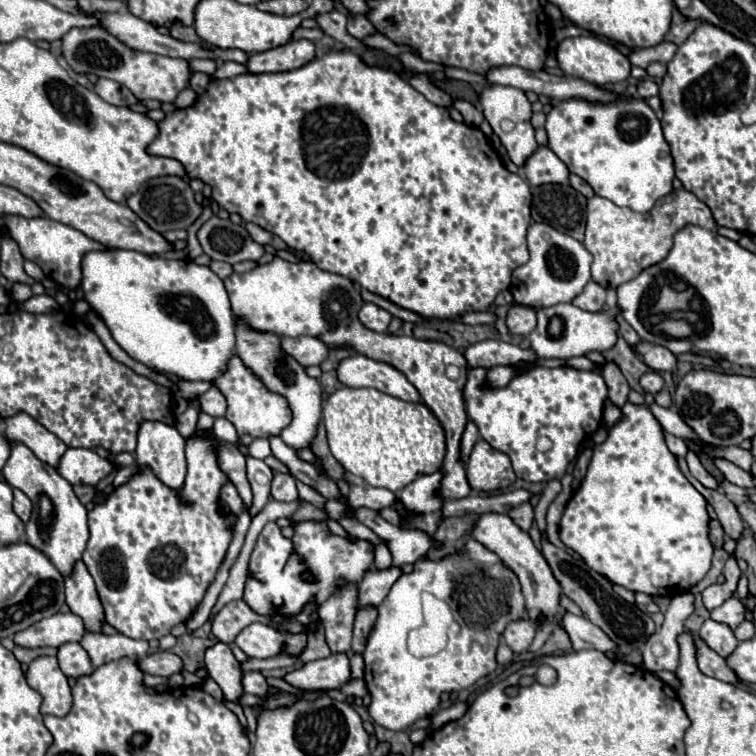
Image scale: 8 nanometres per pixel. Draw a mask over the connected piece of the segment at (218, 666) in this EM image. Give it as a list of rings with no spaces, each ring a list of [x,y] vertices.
[[[215,642],[205,650],[205,668],[209,676],[219,684],[223,690],[223,698],[227,702],[239,704],[243,696],[243,672],[237,658],[231,652],[231,646],[225,642]]]

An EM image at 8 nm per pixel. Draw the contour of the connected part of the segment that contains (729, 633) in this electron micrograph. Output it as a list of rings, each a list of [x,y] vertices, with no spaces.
[[[705,620],[701,630],[699,630],[699,638],[719,656],[727,658],[729,654],[735,652],[737,648],[737,638],[733,636],[733,630],[725,624],[717,624],[713,620]]]

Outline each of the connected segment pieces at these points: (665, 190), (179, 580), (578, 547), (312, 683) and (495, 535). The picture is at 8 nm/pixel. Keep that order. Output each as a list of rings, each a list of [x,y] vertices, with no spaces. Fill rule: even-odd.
[[[581,98],[555,100],[551,112],[547,114],[545,130],[549,136],[547,146],[565,162],[569,172],[591,184],[597,196],[607,198],[617,206],[627,206],[635,212],[649,212],[661,196],[667,196],[673,190],[671,182],[675,178],[675,172],[669,144],[663,138],[657,114],[643,98],[617,98],[607,104],[597,104]]]
[[[189,438],[185,452],[187,478],[181,492],[165,488],[165,484],[161,484],[149,468],[143,468],[141,474],[119,486],[105,502],[97,504],[89,512],[89,540],[83,552],[83,562],[97,584],[105,610],[105,622],[133,640],[161,638],[179,622],[189,620],[197,604],[203,600],[205,590],[213,582],[233,538],[229,526],[235,524],[235,516],[219,514],[219,488],[227,482],[227,476],[217,466],[213,444],[209,440]],[[179,500],[191,502],[191,506],[183,506]]]
[[[627,402],[619,424],[615,424],[607,440],[593,450],[587,476],[561,516],[559,538],[567,548],[577,552],[589,568],[611,580],[611,584],[649,596],[677,596],[695,586],[711,568],[713,546],[709,544],[707,522],[707,502],[681,474],[675,456],[665,446],[659,422],[647,406]]]
[[[331,654],[329,658],[307,662],[301,670],[285,676],[285,680],[305,690],[333,690],[351,680],[349,654]]]
[[[495,512],[481,514],[481,518],[469,530],[469,536],[473,540],[481,542],[487,550],[495,552],[517,574],[517,578],[521,582],[521,590],[523,590],[525,602],[527,602],[527,614],[529,614],[529,620],[531,622],[535,622],[541,612],[545,616],[555,616],[557,614],[561,588],[559,588],[555,576],[551,574],[551,568],[545,562],[543,554],[533,546],[533,542],[527,536],[527,532],[523,532],[521,528],[517,528],[513,524],[513,520],[509,520],[507,514],[495,514]]]

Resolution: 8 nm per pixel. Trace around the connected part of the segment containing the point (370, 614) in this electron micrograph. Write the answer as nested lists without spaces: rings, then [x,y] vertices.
[[[365,606],[365,608],[357,610],[355,630],[353,630],[353,654],[363,654],[369,634],[375,628],[375,622],[377,622],[377,608],[375,606]]]

